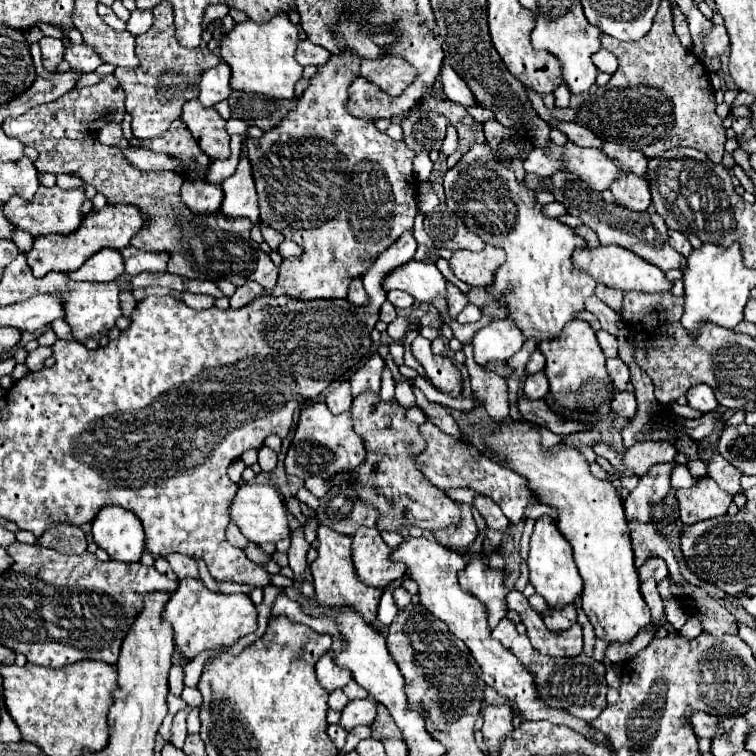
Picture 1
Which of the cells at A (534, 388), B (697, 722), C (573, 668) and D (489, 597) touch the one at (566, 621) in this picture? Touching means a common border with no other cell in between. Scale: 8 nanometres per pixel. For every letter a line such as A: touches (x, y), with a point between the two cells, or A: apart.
A: apart
B: apart
C: apart
D: apart

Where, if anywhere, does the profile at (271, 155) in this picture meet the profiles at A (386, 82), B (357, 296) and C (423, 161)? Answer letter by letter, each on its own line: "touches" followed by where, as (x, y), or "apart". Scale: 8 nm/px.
A: touches (358, 67)
B: touches (350, 283)
C: touches (413, 170)

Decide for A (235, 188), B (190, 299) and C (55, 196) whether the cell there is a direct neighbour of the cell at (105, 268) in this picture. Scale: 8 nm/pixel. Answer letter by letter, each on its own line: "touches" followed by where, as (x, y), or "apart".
A: apart
B: apart
C: apart

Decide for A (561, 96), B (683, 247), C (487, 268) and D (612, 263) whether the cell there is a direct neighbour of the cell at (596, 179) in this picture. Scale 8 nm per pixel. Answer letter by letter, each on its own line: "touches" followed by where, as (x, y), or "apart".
A: apart
B: apart
C: apart
D: apart

